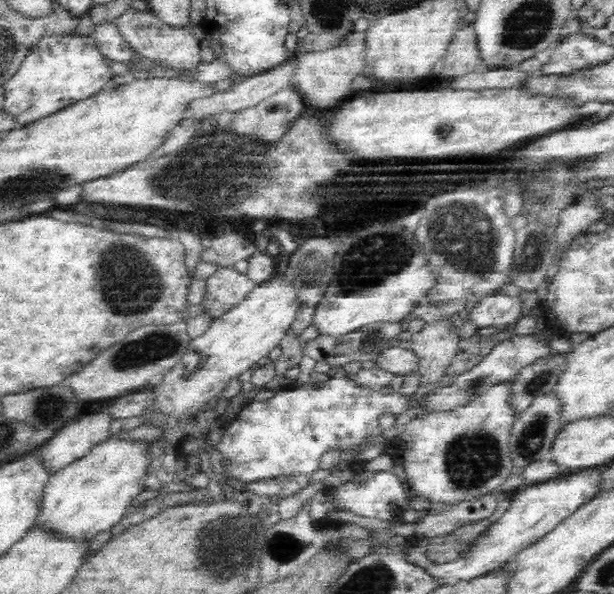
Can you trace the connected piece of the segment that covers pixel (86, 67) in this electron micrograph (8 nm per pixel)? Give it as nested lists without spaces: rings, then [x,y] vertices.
[[[74,27],[60,34],[42,34],[29,46],[16,72],[2,84],[5,90],[2,110],[14,117],[17,126],[32,125],[111,88],[111,80],[116,76],[114,62],[98,48],[94,33],[79,34]]]

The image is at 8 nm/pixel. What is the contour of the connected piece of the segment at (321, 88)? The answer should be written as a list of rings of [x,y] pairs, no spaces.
[[[352,31],[344,36],[344,41],[329,49],[315,53],[301,53],[300,72],[293,76],[293,84],[298,85],[307,98],[308,105],[325,110],[338,99],[348,98],[351,95],[349,86],[352,79],[368,69],[366,54],[367,34],[366,31]]]

